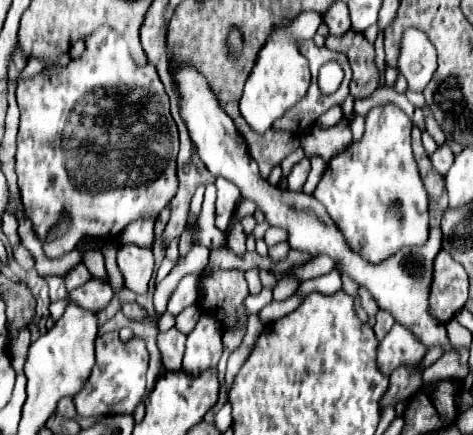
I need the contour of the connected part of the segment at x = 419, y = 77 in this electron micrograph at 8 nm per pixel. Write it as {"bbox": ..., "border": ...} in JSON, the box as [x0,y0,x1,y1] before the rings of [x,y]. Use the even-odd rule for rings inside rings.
{"bbox":[397,28,437,92],"border":[[[407,28],[401,36],[397,68],[405,76],[409,90],[423,92],[437,68],[437,54],[425,32]]]}

